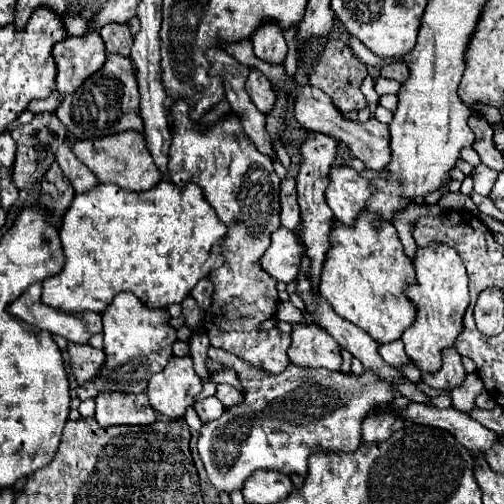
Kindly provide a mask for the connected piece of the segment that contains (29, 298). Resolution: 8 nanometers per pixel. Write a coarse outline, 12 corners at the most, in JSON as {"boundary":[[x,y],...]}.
{"boundary":[[35,283],[8,308],[74,344],[102,332],[100,314],[66,314],[42,302]]}

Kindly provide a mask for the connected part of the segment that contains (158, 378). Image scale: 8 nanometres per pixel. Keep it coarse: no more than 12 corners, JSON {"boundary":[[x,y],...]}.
{"boundary":[[172,356],[150,378],[152,408],[184,416],[202,390],[192,357]]}

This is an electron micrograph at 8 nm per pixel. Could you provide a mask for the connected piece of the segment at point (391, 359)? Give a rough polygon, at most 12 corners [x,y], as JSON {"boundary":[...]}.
{"boundary":[[402,340],[378,348],[382,360],[398,370],[412,364],[406,358]]}

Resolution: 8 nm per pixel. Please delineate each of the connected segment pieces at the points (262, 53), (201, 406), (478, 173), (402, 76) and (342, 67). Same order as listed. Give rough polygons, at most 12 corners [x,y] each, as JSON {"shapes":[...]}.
{"shapes":[[[264,22],[252,34],[254,54],[268,62],[284,62],[284,32]],[[216,396],[196,402],[202,422],[218,418],[224,412],[222,402]],[[484,164],[472,170],[474,192],[488,196],[498,172]],[[404,62],[382,64],[380,74],[404,82],[408,66]],[[326,48],[308,82],[342,114],[366,108],[366,66],[350,48]]]}

